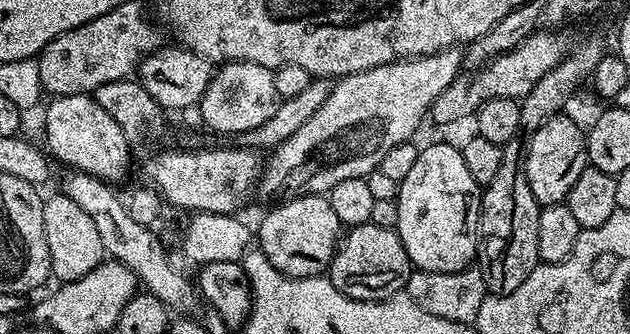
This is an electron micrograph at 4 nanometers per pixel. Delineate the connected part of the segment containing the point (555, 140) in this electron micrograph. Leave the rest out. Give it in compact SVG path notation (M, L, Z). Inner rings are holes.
M561 113L553 119L547 119L536 131L531 132L528 143L528 151L523 152L524 172L526 181L530 181L530 193L539 201L541 207L549 207L555 203L562 203L567 200L570 189L574 189L574 181L582 177L584 170L590 166L588 162L588 141L585 128L579 127L572 119L567 119L567 114Z

